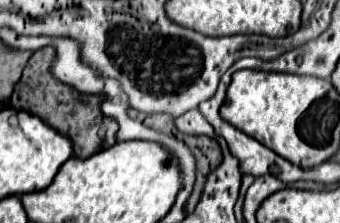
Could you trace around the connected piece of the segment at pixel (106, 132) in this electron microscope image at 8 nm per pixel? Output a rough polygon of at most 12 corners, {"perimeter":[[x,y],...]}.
{"perimeter":[[55,48],[33,52],[19,106],[69,134],[87,158],[117,142],[103,94],[51,74]]}

